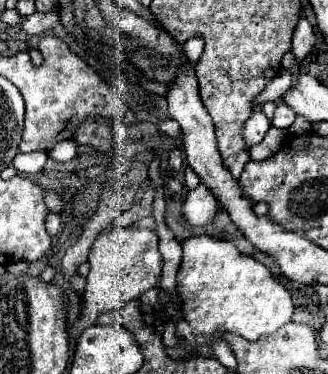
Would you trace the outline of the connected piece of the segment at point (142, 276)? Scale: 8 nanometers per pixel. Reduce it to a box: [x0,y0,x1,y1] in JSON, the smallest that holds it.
[72,228,162,340]

